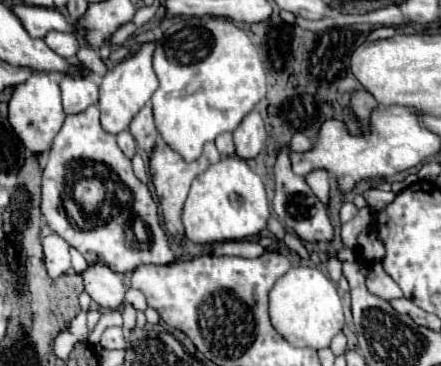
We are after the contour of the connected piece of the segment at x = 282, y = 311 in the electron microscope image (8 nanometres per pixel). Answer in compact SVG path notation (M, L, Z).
M316 266L290 268L270 290L270 320L272 326L294 346L310 346L314 350L330 346L334 334L338 334L344 326L342 302L334 282Z

